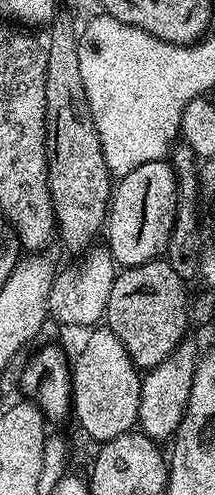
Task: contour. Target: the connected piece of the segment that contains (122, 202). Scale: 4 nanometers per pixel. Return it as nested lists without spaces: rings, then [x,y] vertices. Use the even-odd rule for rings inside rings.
[[[166,160],[144,162],[144,166],[136,166],[132,174],[121,177],[113,185],[110,197],[110,211],[104,225],[105,247],[109,249],[115,264],[123,269],[140,267],[141,264],[157,260],[167,251],[172,234],[174,219],[177,216],[178,188],[173,166]]]

